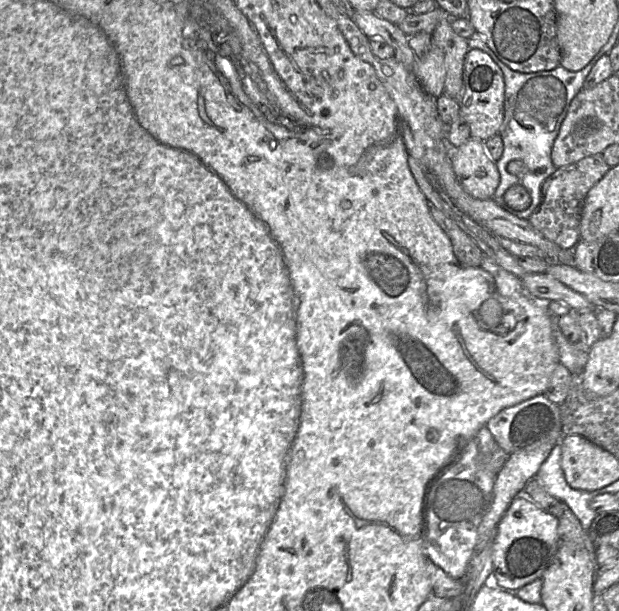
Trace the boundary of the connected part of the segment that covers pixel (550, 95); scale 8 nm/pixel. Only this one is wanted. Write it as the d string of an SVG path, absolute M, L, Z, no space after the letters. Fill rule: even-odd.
M474 32L467 43L470 49L476 48L487 53L500 67L504 77L504 119L499 129L504 150L501 158L496 161L500 182L492 199L515 216L528 220L540 203L542 184L556 169L551 159L552 146L567 115L570 103L583 89L587 75L602 56L594 57L583 69L575 72L559 65L550 71L522 73L502 63L478 32ZM511 161L522 161L526 167L526 173L511 174L507 169ZM516 184L524 186L531 196L531 204L524 211L510 209L503 199L505 192Z

